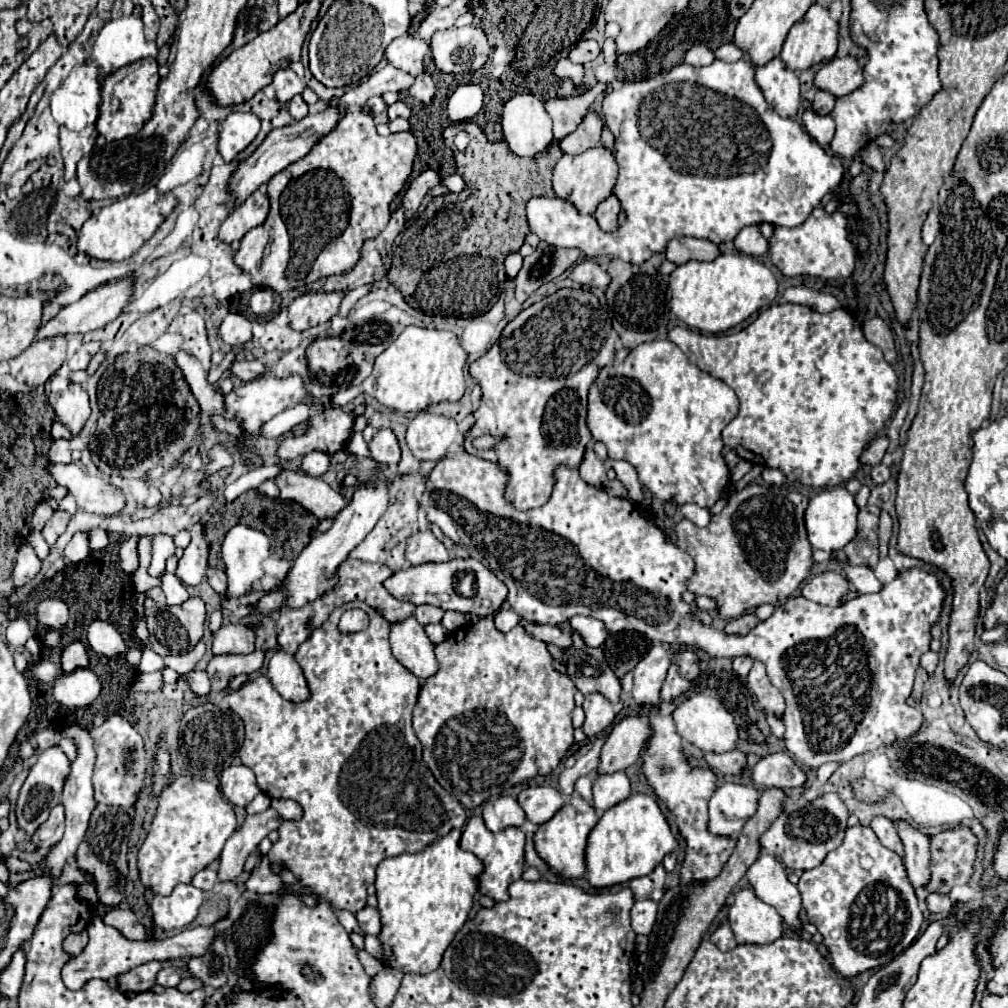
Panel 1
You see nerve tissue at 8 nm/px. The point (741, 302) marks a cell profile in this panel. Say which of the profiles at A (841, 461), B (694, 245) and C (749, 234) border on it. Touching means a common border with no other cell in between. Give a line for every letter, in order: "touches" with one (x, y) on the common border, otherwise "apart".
A: touches (705, 332)
B: touches (698, 260)
C: touches (748, 254)

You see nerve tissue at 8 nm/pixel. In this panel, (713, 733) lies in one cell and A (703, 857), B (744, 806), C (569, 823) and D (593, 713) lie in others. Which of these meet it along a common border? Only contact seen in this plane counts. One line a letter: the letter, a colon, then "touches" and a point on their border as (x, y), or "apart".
A: touches (675, 728)
B: apart
C: apart
D: apart

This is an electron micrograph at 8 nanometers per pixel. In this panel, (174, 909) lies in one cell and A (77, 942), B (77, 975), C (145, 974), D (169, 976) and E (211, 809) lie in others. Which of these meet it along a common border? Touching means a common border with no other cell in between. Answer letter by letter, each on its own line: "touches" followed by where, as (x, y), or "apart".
A: apart
B: touches (180, 929)
C: apart
D: apart
E: touches (172, 888)

